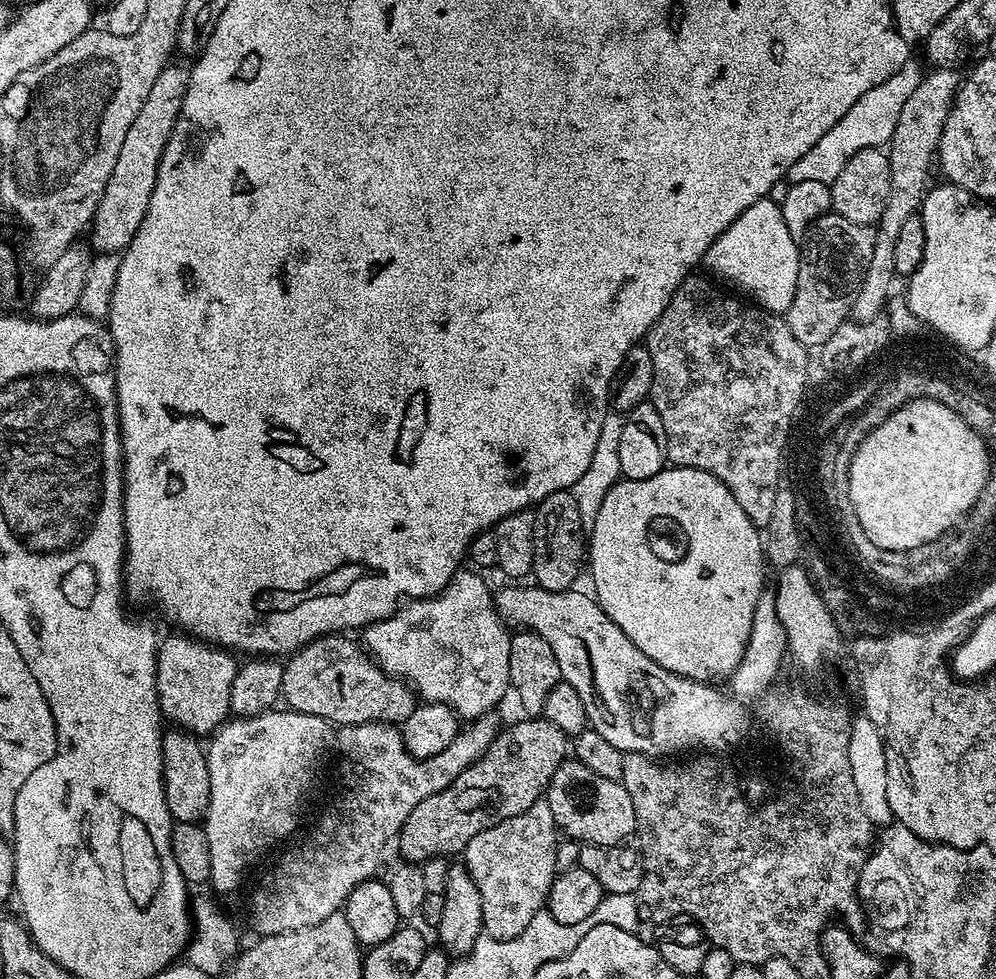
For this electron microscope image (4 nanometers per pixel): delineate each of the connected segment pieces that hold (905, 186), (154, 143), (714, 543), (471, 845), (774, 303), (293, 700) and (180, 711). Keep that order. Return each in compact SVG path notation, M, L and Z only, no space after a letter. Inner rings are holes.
M933 67L932 73L925 75L920 81L918 90L910 94L910 99L902 105L902 115L898 118L898 126L894 126L894 134L886 151L890 162L890 194L886 198L886 210L882 210L882 218L874 225L876 237L874 238L874 258L870 258L870 266L866 269L866 278L862 278L862 286L852 303L853 321L868 321L881 315L893 295L892 283L898 280L896 267L894 266L894 245L898 239L898 233L902 231L902 226L910 217L917 215L920 207L924 204L924 199L930 187L928 179L934 172L934 161L938 156L940 146L940 135L946 126L946 118L952 113L952 104L956 101L956 92L962 83L961 73L956 73L955 67L946 68Z
M169 63L162 74L158 74L150 94L146 94L146 102L142 102L142 110L138 110L138 118L134 118L134 122L130 122L130 130L126 130L122 150L118 150L118 162L114 162L110 182L106 182L102 190L90 225L90 244L97 253L123 253L146 218L150 194L154 194L160 159L180 117L182 98L186 98L188 89L189 69L176 63Z
M665 466L658 474L654 474L654 478L646 478L645 480L626 480L621 479L619 484L616 484L606 494L606 499L602 501L602 510L598 510L598 518L594 518L594 522L590 526L590 535L586 540L586 568L587 571L592 571L592 588L595 600L600 603L602 610L607 616L615 622L622 630L622 634L626 634L626 638L630 638L630 642L634 646L638 646L638 650L642 650L642 654L646 654L646 658L653 660L658 666L662 666L666 670L670 670L679 676L685 676L688 680L698 680L701 682L720 682L723 678L731 677L732 672L738 666L738 662L742 662L742 654L748 645L750 638L750 630L754 622L754 610L758 606L758 598L766 591L764 584L764 568L766 569L766 557L764 554L764 546L762 543L761 529L756 527L754 522L750 522L746 516L746 510L740 509L738 501L734 499L734 494L730 494L730 490L726 490L726 486L718 478L714 478L714 474L706 474L702 470L694 470L693 468L678 468L675 466Z
M544 798L536 800L530 810L522 810L522 814L514 814L514 818L506 818L470 838L462 853L462 863L470 878L474 878L478 894L482 894L482 918L487 935L512 940L545 911L552 881L558 875L557 843L554 814L550 814L550 806Z
M765 198L754 202L746 211L734 221L723 234L710 246L704 255L703 263L713 272L711 275L717 281L725 280L744 292L749 292L751 299L765 312L773 314L787 313L790 302L794 302L794 290L798 286L798 270L800 269L801 245L792 237L790 230L786 230L786 218L782 218L779 203L772 198Z
M348 634L320 636L291 653L284 664L284 673L282 674L283 703L288 703L285 705L291 711L321 716L332 726L365 724L366 722L403 725L404 720L410 718L410 714L418 706L417 693L398 682L397 677L384 672L367 651L357 641L356 645L350 637L351 635Z
M180 630L173 633L165 640L163 637L156 649L156 693L163 719L173 720L177 729L190 732L197 738L211 737L230 716L230 686L234 686L237 657L229 649L210 644L207 640L198 640Z

